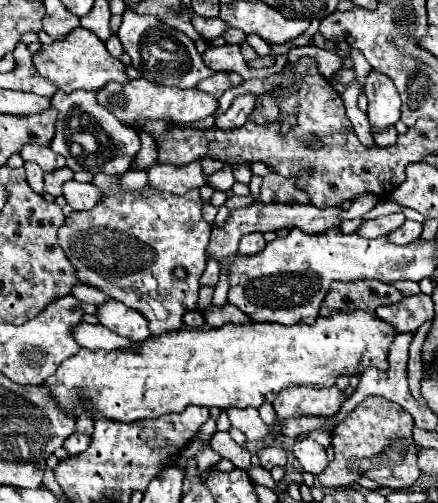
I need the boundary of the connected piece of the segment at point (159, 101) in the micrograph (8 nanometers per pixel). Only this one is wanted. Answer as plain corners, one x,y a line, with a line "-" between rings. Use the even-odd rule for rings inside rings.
144,78
130,80
126,84
108,82
104,88
96,90
96,98
98,98
100,106
110,110
126,126
136,126
140,118
146,118
146,120
160,120
162,118
162,120
170,120
176,124
186,124
186,122
208,118
218,108
218,102
212,96
198,92
196,88
190,88
190,90
160,88
160,86
156,86

